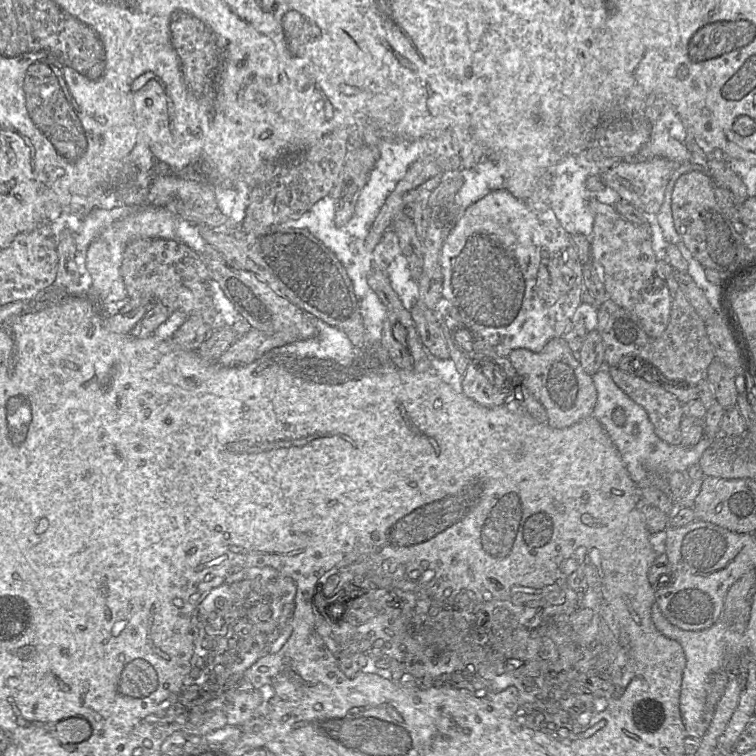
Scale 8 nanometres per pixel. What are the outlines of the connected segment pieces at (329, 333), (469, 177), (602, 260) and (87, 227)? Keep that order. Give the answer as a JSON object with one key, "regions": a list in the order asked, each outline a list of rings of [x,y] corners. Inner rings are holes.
{"regions":[[[[317,318],[316,336],[275,348],[272,352],[288,357],[332,359],[339,365],[352,366],[360,358],[361,348],[355,347],[346,334]]],[[[481,161],[462,171],[464,182],[454,198],[462,210],[466,210],[490,191],[504,187],[503,170],[495,162]]],[[[594,197],[589,204],[595,215],[590,237],[591,259],[601,272],[606,296],[635,314],[648,336],[660,336],[669,321],[671,299],[666,282],[657,273],[650,225],[636,225],[619,215],[613,205]]],[[[117,206],[113,209],[92,209],[80,222],[75,232],[76,251],[87,251],[90,243],[103,229],[123,216],[131,214],[144,206]]]]}

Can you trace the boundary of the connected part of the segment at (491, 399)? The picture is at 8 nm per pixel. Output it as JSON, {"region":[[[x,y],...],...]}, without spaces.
{"region":[[[471,361],[461,377],[460,392],[479,405],[492,408],[504,404],[511,386],[507,381],[504,386],[494,386]]]}

